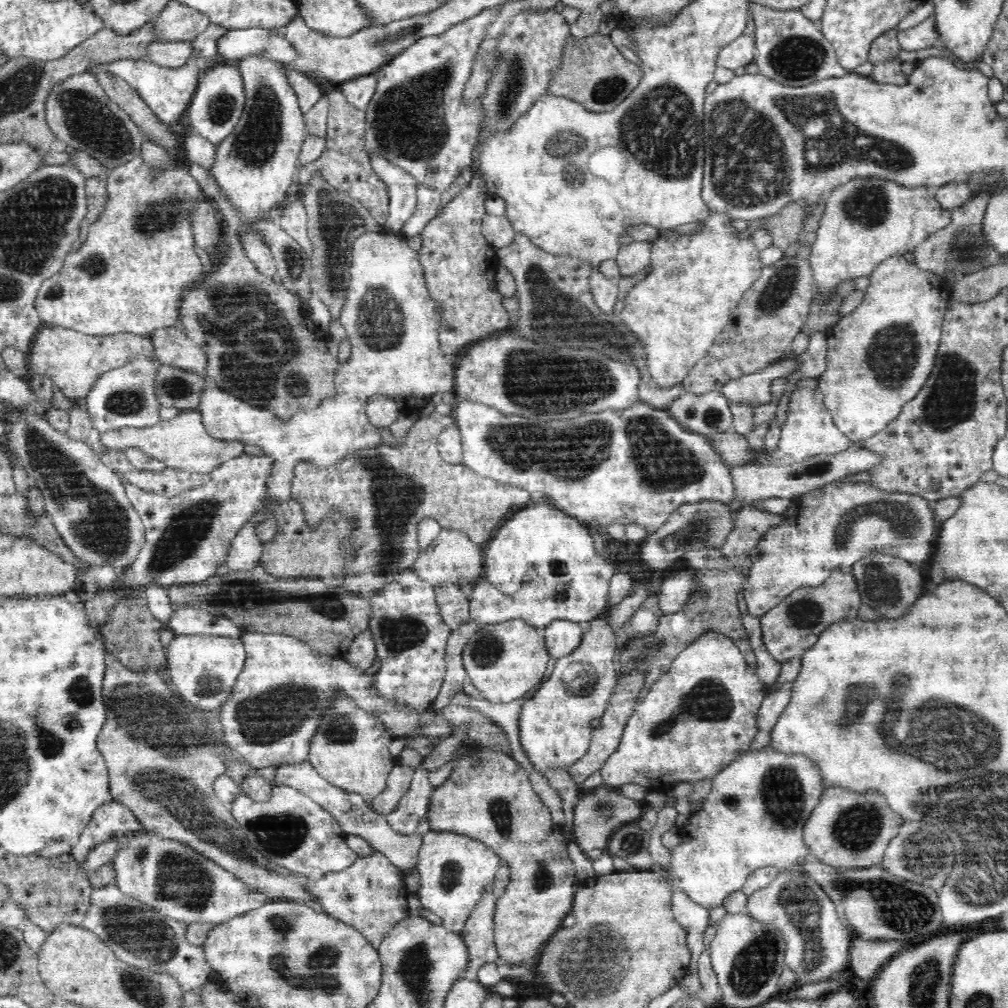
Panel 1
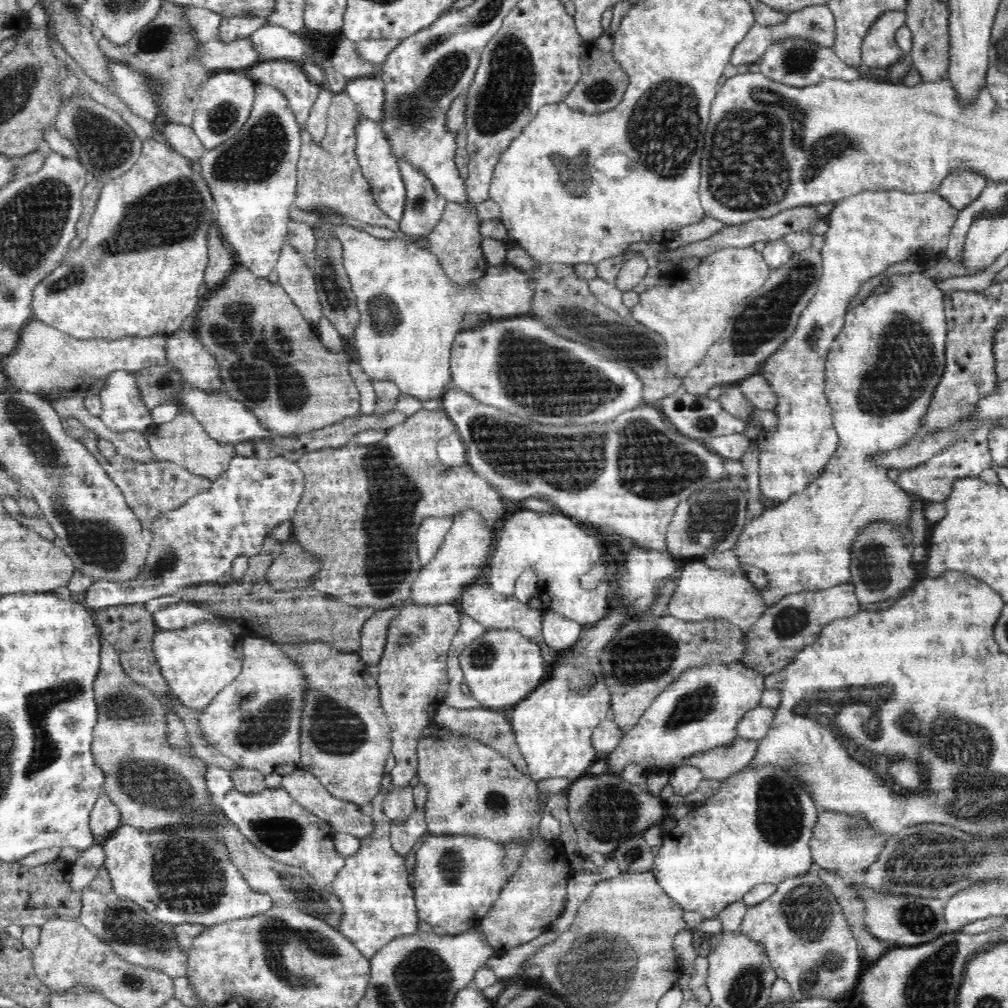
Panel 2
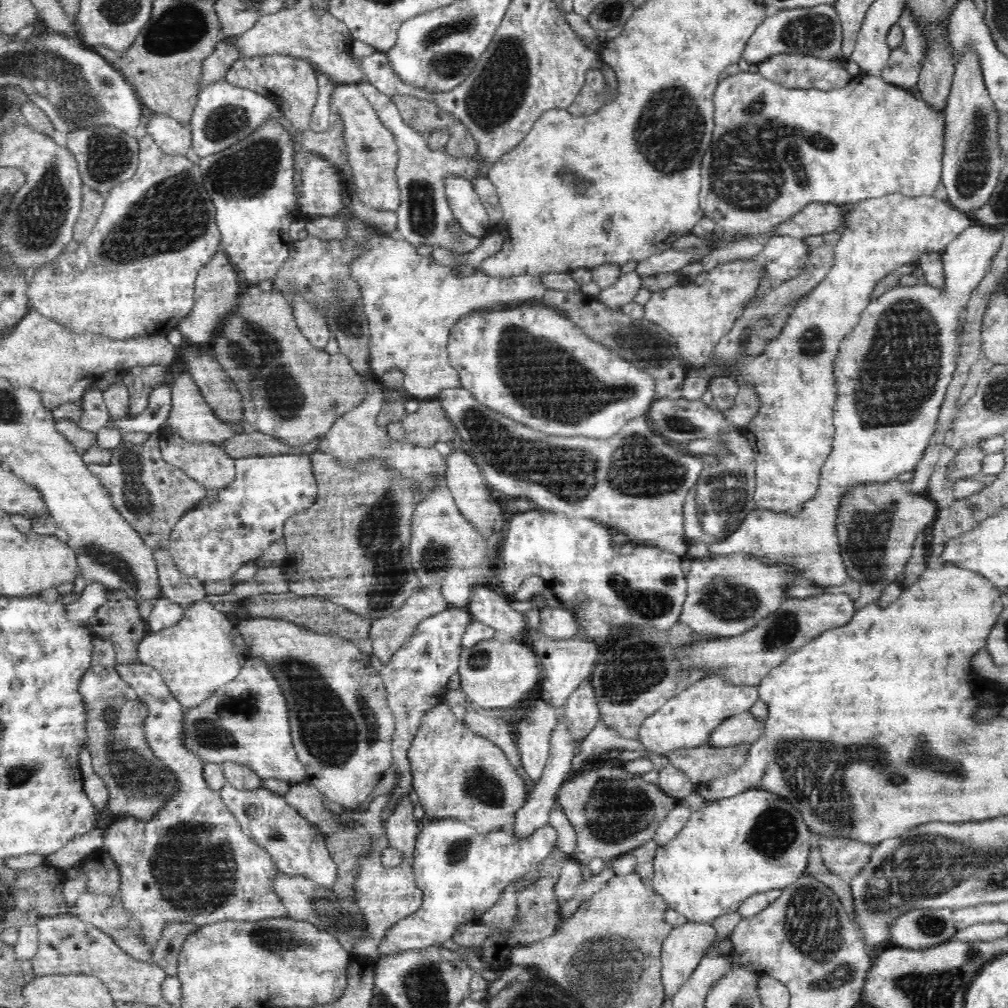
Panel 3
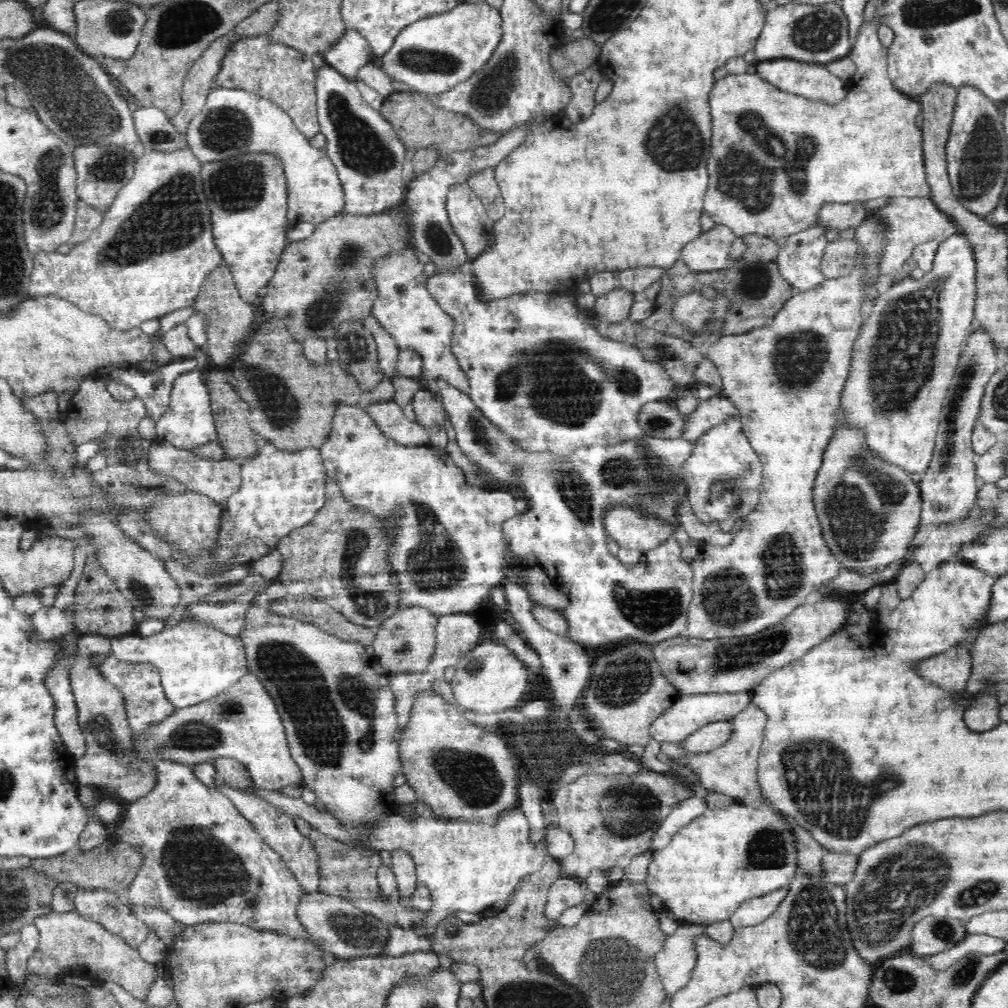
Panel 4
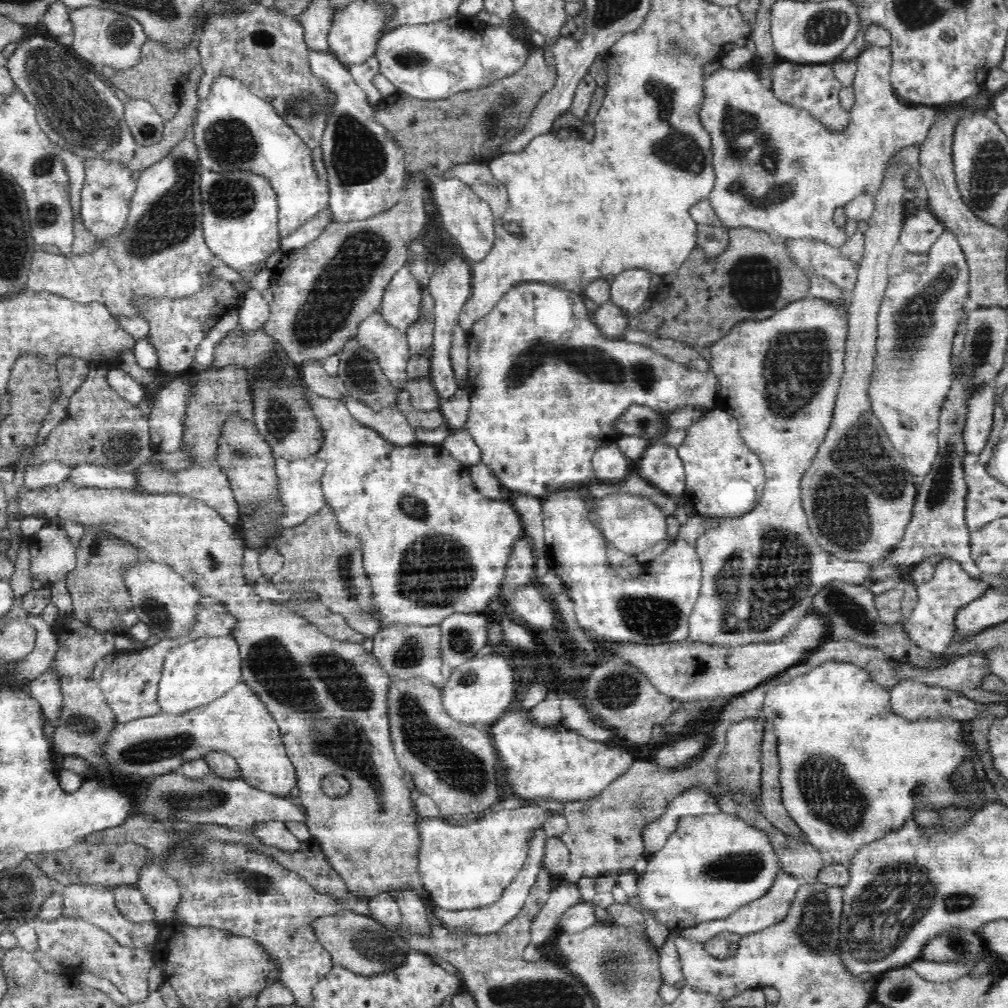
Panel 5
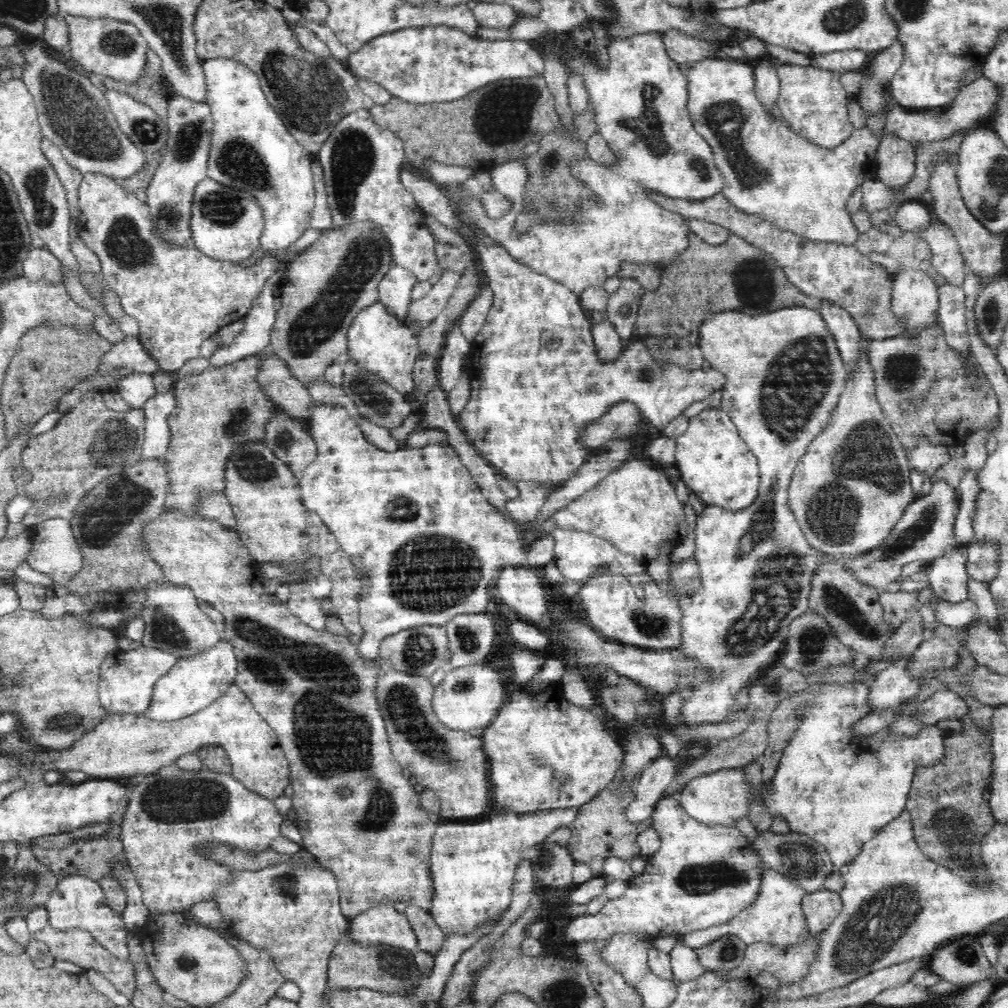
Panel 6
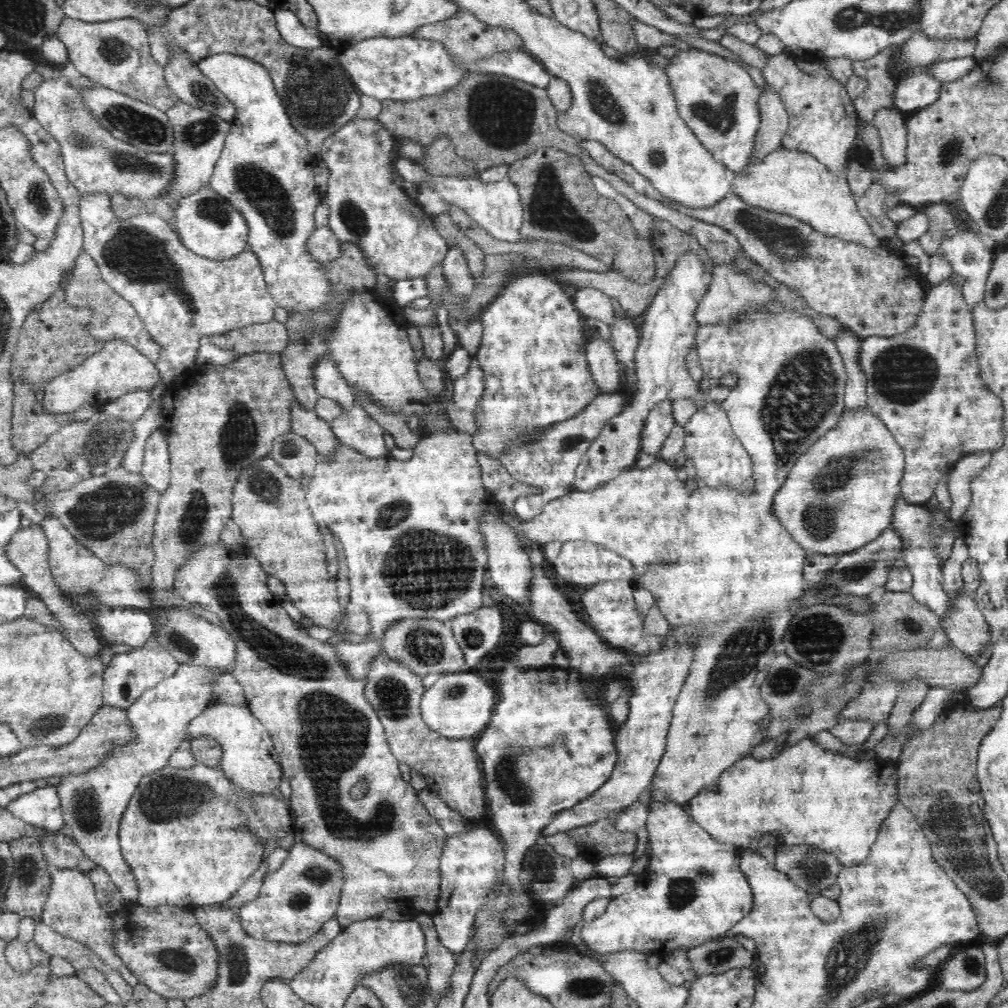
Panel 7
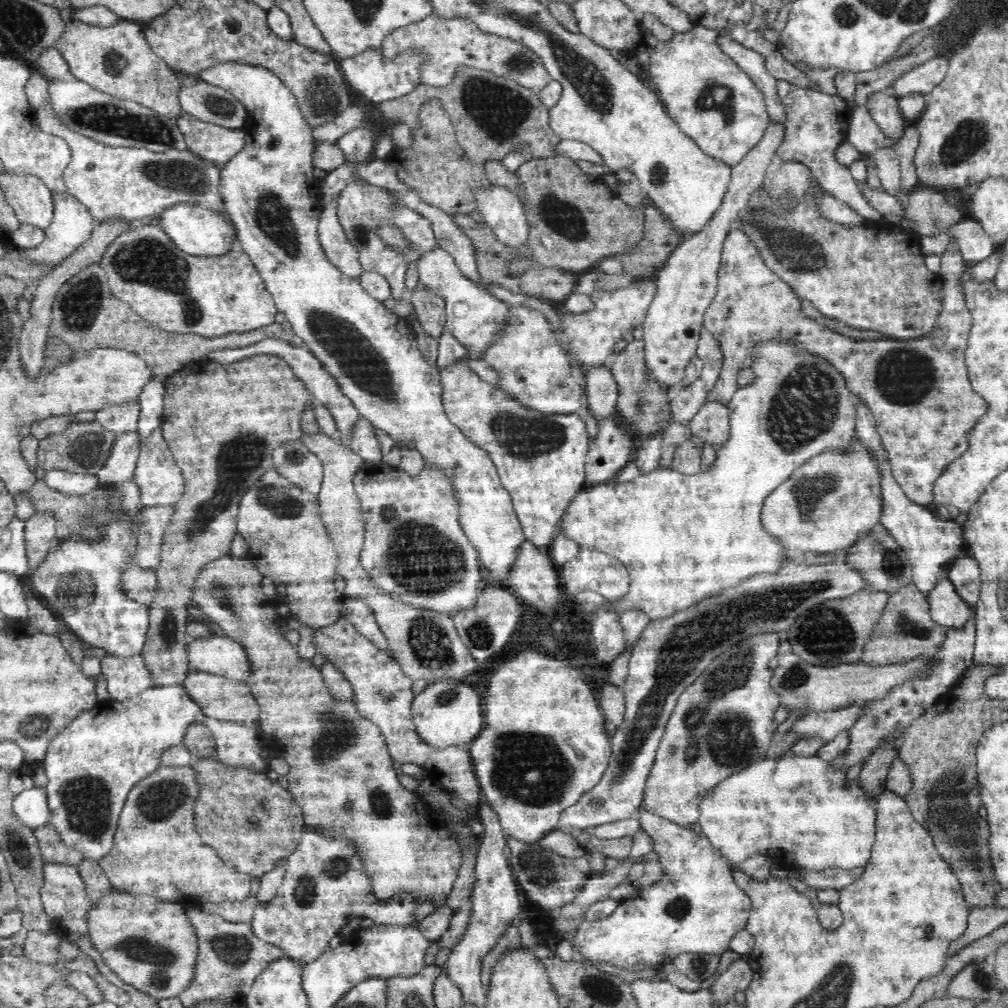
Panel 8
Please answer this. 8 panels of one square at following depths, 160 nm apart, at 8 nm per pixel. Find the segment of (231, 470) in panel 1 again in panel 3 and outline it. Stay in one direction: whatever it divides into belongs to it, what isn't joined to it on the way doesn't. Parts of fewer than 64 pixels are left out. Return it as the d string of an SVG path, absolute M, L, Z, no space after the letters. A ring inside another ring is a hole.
M283 454L276 456L247 456L235 458L236 480L220 492L207 495L192 509L184 513L170 532L170 556L178 571L202 583L208 580L226 580L242 565L255 561L265 550L284 536L286 520L310 508L318 498L318 485L310 463L311 454ZM100 583L87 585L76 602L66 605L66 619L72 623L85 624L90 618L95 617L98 610L108 602L108 596L114 591Z

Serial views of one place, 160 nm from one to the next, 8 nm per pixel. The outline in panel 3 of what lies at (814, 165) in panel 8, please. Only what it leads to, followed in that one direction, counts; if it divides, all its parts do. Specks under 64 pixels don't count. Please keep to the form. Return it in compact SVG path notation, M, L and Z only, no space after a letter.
M782 52L758 64L759 73L772 82L781 84L788 89L818 89L822 91L844 88L856 78L846 71L842 59L826 59L816 56L806 56L800 52Z

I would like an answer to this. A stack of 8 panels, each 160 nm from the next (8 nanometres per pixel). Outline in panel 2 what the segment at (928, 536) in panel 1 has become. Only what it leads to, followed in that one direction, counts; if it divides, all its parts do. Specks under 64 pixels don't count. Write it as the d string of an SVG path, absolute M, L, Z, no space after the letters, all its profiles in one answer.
M922 273L894 274L887 290L871 295L861 305L849 307L844 326L826 356L825 388L839 436L838 448L814 482L784 504L764 507L760 514L747 519L734 552L741 564L766 571L769 586L761 590L768 607L790 594L822 591L851 582L851 544L864 525L888 521L902 527L902 539L911 546L910 507L913 502L906 491L888 477L888 467L876 465L874 454L896 450L918 434L930 400L946 370L946 315L944 291L934 279Z

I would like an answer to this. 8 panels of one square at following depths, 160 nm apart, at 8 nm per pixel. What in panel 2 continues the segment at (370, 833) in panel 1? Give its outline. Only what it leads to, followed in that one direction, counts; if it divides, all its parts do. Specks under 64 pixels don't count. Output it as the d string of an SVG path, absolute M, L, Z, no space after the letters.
M300 768L290 772L290 774L284 774L281 784L298 804L301 804L306 810L318 816L318 818L326 821L335 833L352 834L352 836L361 839L374 832L372 817L363 814L359 809L360 805L332 796L327 791L327 788L324 788L322 783L307 770Z

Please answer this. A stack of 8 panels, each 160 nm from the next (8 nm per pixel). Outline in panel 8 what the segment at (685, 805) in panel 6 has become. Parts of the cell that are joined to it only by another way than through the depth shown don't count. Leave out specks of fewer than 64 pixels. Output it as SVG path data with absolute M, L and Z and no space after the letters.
M812 756L762 758L736 774L730 774L698 804L701 832L712 846L730 862L742 861L761 854L784 869L803 868L810 872L826 868L866 867L875 843L876 798L869 798L859 787L857 778L845 787L847 770L837 770L828 760Z

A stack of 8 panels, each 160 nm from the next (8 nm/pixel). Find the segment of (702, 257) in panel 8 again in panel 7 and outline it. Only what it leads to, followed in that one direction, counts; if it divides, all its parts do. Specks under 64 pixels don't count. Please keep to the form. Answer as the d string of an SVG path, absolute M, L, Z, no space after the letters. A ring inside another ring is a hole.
M769 84L760 94L761 124L749 156L752 163L762 161L764 156L780 147L789 128L789 117L779 94ZM688 251L677 258L675 267L666 275L665 283L654 295L653 301L644 311L640 342L634 356L637 392L624 410L605 422L602 432L593 440L586 454L582 456L576 468L574 491L591 491L617 477L622 471L634 466L641 453L641 434L648 413L662 400L694 398L703 403L703 394L698 389L699 382L694 381L686 367L686 356L695 348L695 336L700 324L696 320L696 306L702 302L708 292L708 279L704 279L706 267L700 255Z

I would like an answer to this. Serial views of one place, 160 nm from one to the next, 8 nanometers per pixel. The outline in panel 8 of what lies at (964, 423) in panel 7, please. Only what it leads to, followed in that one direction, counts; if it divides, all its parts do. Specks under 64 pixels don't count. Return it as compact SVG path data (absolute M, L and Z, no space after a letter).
M733 227L726 238L726 241L723 245L723 250L721 252L721 264L718 271L718 284L716 296L712 300L712 304L706 309L703 326L706 327L706 330L709 330L714 338L718 341L718 344L721 346L720 350L722 351L723 356L723 365L722 370L720 371L720 379L717 384L714 386L712 393L715 396L715 400L719 403L722 403L726 406L729 405L729 402L732 400L733 394L738 390L738 372L742 371L742 368L750 368L752 365L752 348L762 342L762 340L793 340L797 348L805 350L810 354L815 354L834 366L834 368L842 373L842 377L846 380L846 385L849 388L849 391L856 396L856 398L861 398L861 401L874 413L875 423L880 437L882 437L883 447L887 450L889 461L891 462L892 475L900 486L902 490L906 493L906 496L920 505L927 507L933 506L933 484L936 482L937 478L946 470L946 467L954 462L959 456L962 456L968 448L968 439L969 430L975 427L975 424L978 422L978 419L981 419L982 416L986 414L988 403L980 396L977 392L974 392L972 384L970 383L969 374L967 371L967 366L965 363L965 350L967 349L967 342L969 339L969 334L972 326L971 312L966 304L965 294L963 288L961 287L961 274L965 271L965 262L962 253L960 253L958 244L955 240L950 242L950 246L946 248L941 254L941 270L939 272L940 277L944 279L944 286L942 286L942 310L940 310L940 316L936 320L936 328L930 332L930 334L925 334L922 337L914 338L914 340L897 340L894 338L886 338L880 340L854 340L851 338L846 338L838 332L832 331L832 329L826 327L824 324L820 324L808 317L802 311L802 303L800 303L801 298L794 292L794 289L790 287L790 284L784 282L780 279L776 273L772 272L768 265L764 263L762 255L758 248L750 241L750 238L745 234L743 230L740 230L738 227Z

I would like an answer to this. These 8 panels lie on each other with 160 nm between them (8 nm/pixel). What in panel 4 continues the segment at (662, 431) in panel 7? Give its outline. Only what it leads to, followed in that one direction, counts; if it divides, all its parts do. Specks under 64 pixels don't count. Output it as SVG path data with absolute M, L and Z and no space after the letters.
M454 183L451 186L447 192L445 208L452 229L462 241L469 260L462 268L436 270L427 280L427 289L442 310L454 319L452 351L462 371L468 376L471 402L514 444L529 452L549 450L561 460L568 460L568 456L578 448L640 440L637 416L649 402L674 401L680 392L688 389L695 392L694 396L699 401L719 396L706 383L696 382L689 387L676 388L676 383L666 373L666 367L656 361L644 359L638 347L602 337L586 317L583 308L577 304L575 294L526 291L482 302L478 297L471 260L477 259L493 242L495 221L488 216L480 197L467 183Z

